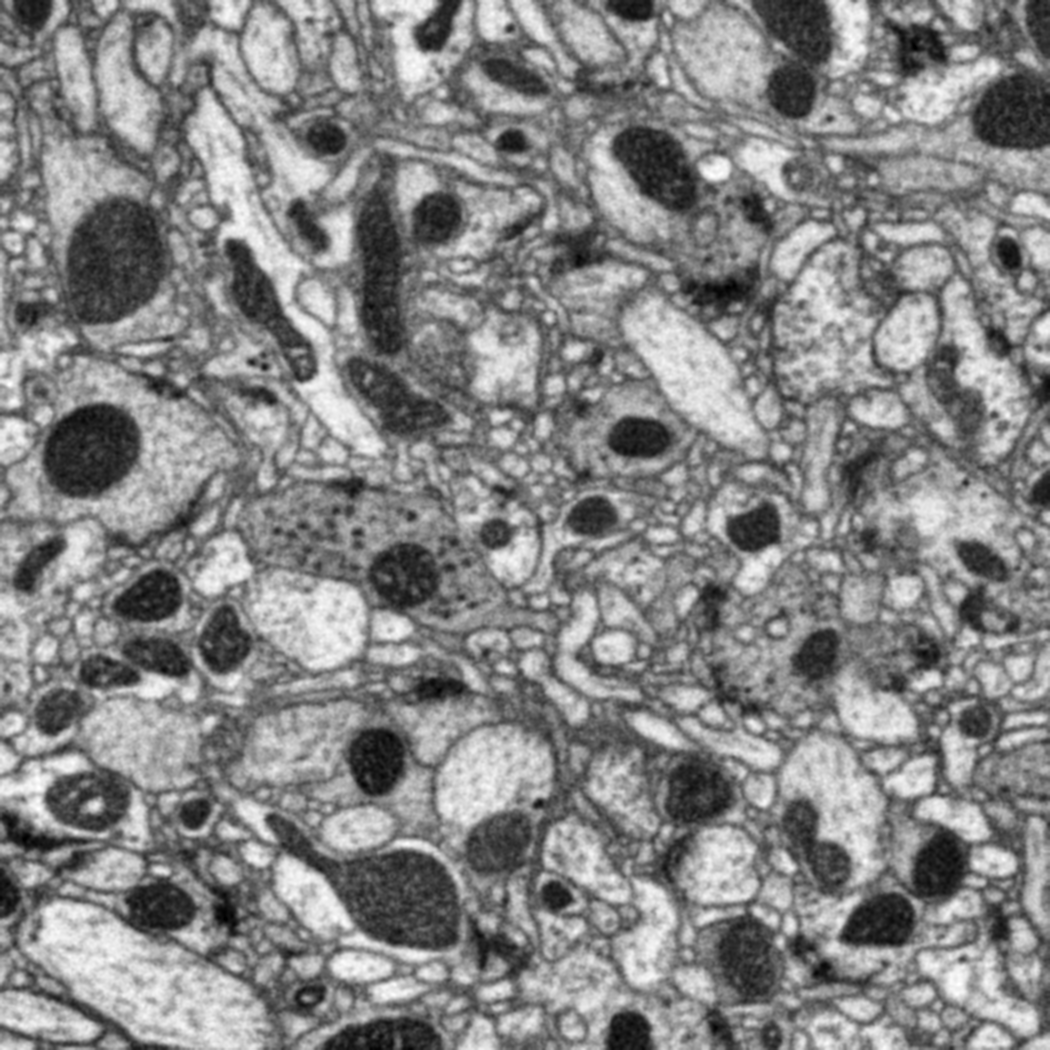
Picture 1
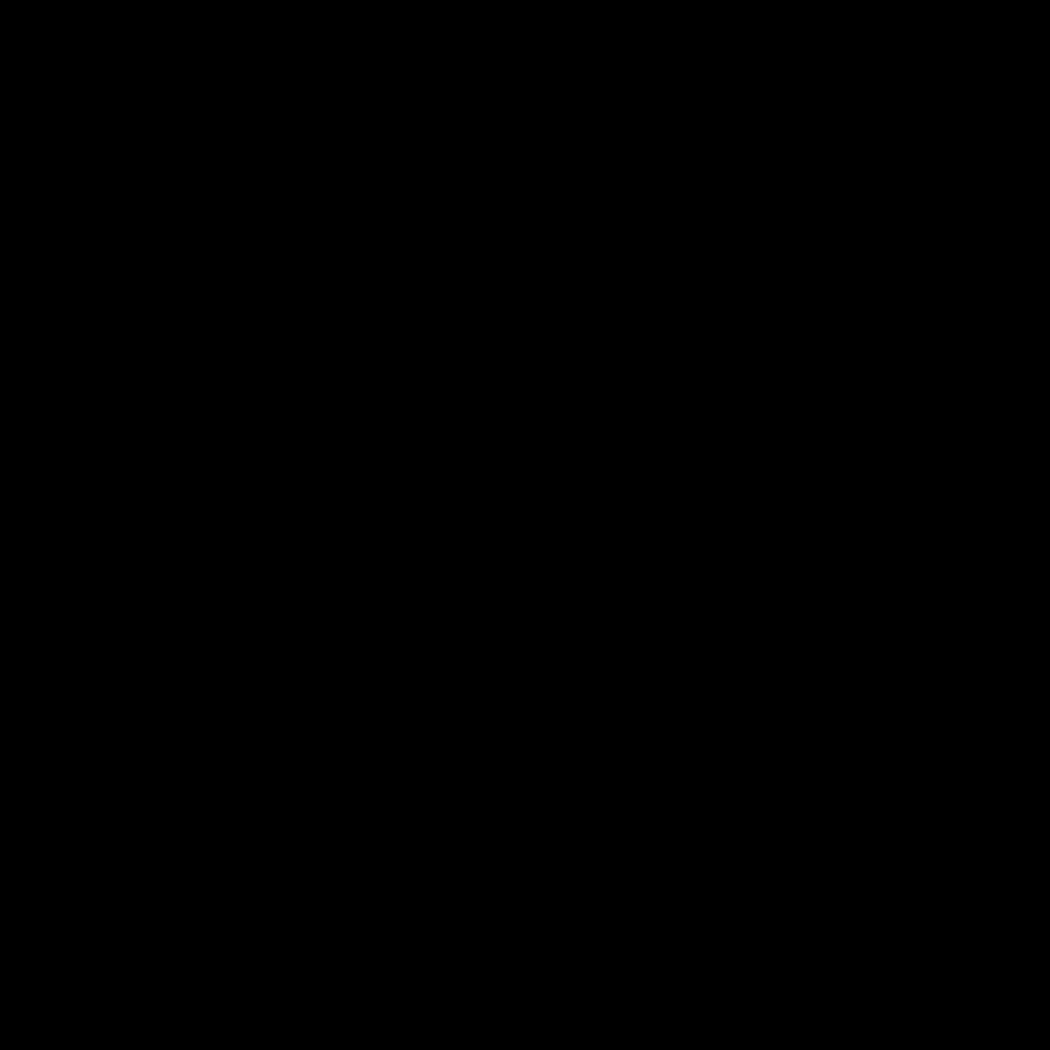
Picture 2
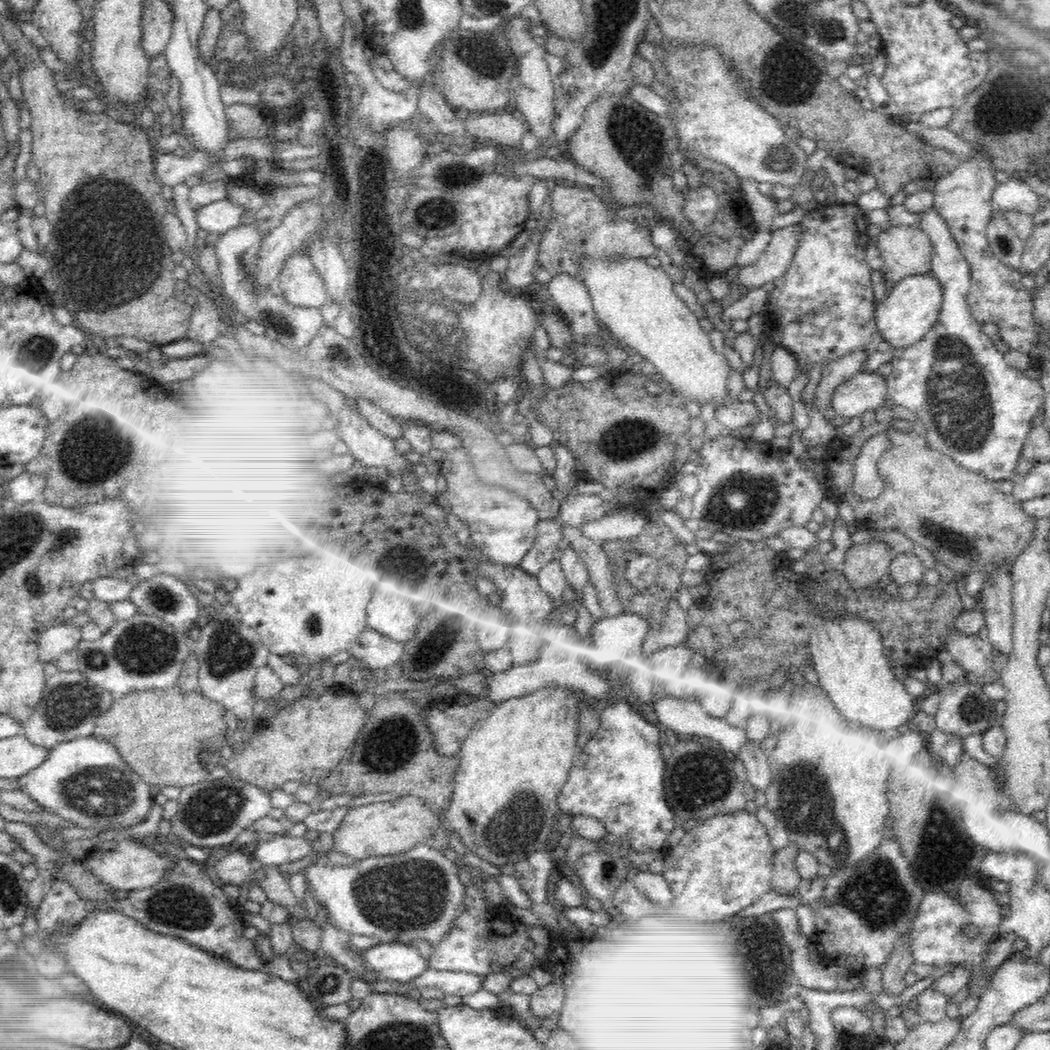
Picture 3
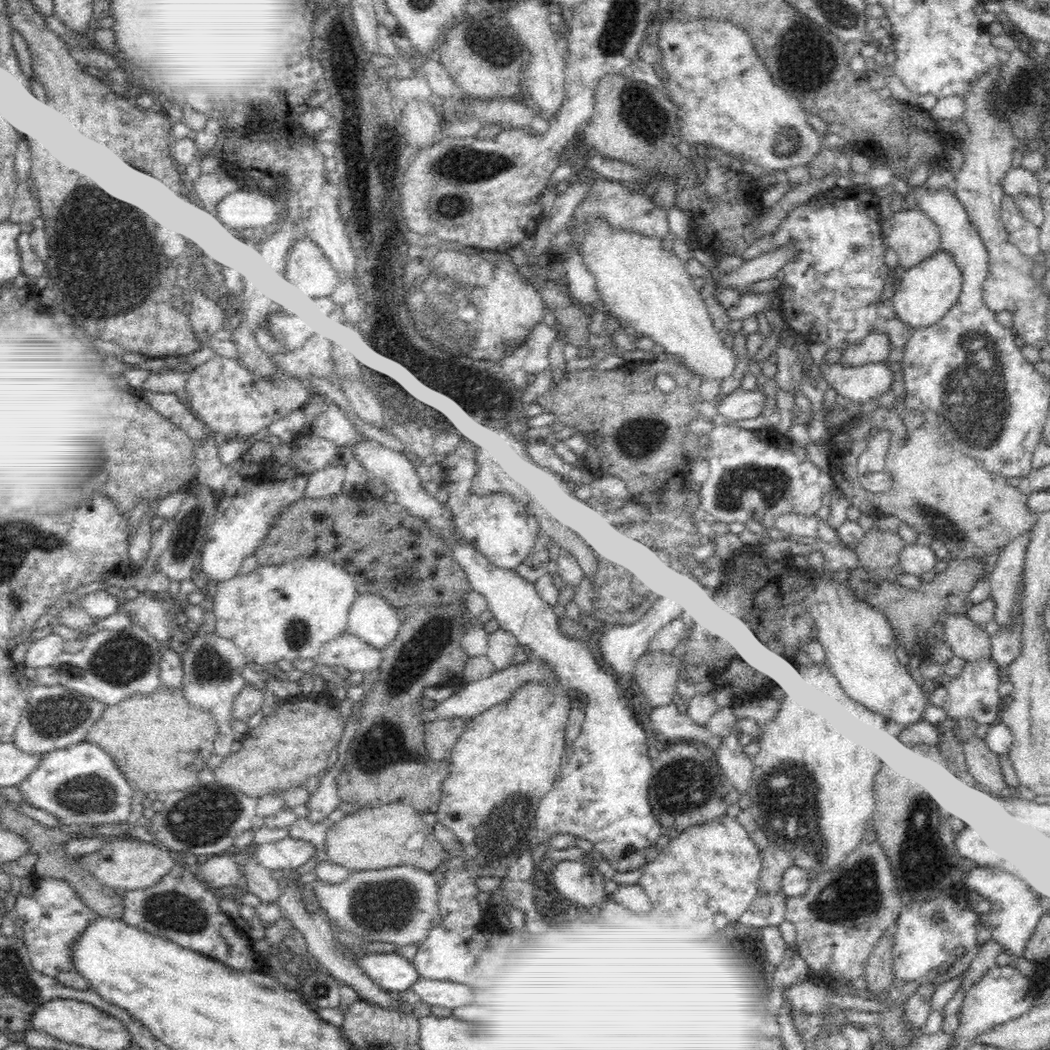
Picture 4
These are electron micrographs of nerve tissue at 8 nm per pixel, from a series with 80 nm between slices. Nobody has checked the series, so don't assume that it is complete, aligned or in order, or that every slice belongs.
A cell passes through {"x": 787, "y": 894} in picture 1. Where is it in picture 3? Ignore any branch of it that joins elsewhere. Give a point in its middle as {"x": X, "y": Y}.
{"x": 785, "y": 880}

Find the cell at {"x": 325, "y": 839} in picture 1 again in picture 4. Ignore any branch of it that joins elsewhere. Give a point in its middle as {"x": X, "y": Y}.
{"x": 376, "y": 838}

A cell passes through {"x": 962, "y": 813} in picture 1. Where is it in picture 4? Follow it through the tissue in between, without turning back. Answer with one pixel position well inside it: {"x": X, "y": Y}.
{"x": 1045, "y": 824}

